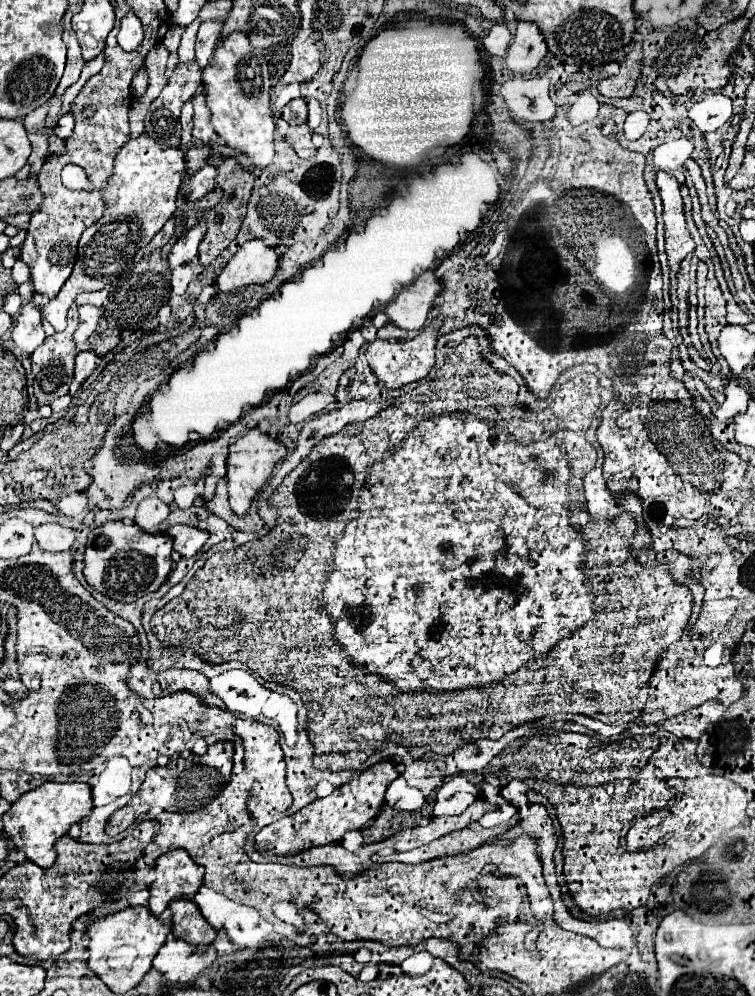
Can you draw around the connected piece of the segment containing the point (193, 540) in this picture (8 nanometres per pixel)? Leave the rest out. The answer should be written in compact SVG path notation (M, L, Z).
M173 525L165 533L173 537L173 541L175 541L173 543L173 549L181 557L193 557L193 555L197 555L197 551L209 539L209 533L207 531L201 531L201 529L191 527L191 525Z

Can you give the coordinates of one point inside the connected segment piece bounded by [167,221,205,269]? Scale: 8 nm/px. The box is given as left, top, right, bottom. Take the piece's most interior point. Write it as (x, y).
(184, 251)

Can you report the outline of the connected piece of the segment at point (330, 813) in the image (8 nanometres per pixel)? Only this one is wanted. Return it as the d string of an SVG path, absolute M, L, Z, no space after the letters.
M389 757L371 765L367 771L359 773L353 781L337 787L329 797L317 799L305 805L301 811L263 827L255 835L257 851L269 853L269 855L289 855L289 853L299 853L301 849L309 849L315 845L341 841L345 831L363 829L371 819L377 817L379 809L385 803L385 791L391 785L391 781L395 781L397 777L399 773L395 769L395 763Z

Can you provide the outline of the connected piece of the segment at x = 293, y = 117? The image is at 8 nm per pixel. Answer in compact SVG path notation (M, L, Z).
M293 99L285 105L281 115L289 125L301 125L307 121L307 103L305 99Z

